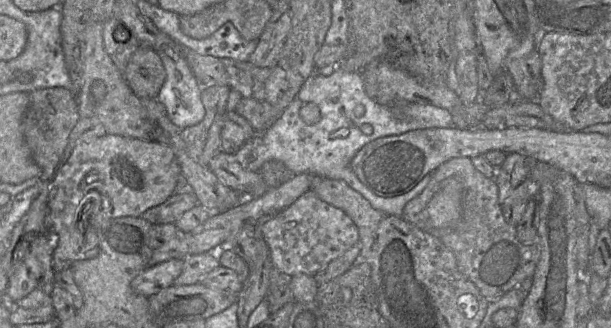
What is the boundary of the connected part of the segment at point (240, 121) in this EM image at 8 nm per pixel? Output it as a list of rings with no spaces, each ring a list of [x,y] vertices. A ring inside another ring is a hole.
[[[226,111],[220,132],[220,148],[227,154],[235,154],[256,134],[244,117],[236,111]]]

